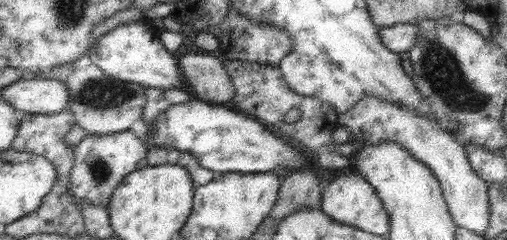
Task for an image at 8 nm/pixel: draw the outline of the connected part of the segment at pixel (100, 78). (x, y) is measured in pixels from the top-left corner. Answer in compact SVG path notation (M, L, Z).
M90 62L78 64L64 83L70 92L68 108L74 114L74 124L80 125L86 131L86 136L102 136L130 130L134 121L142 117L146 103L146 86L107 76L97 65Z

